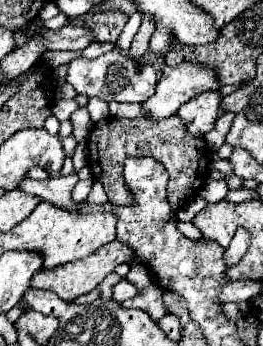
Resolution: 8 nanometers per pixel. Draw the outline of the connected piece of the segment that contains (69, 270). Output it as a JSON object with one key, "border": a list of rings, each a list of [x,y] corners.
{"border":[[[109,242],[105,246],[101,246],[97,252],[93,252],[91,256],[83,258],[83,260],[75,260],[71,264],[65,264],[65,266],[59,266],[59,268],[53,268],[53,270],[39,270],[33,280],[31,280],[31,288],[45,288],[45,290],[51,290],[55,294],[59,294],[59,298],[63,298],[65,302],[73,302],[77,296],[81,294],[89,294],[107,274],[111,274],[115,270],[115,266],[123,264],[123,262],[129,262],[131,260],[131,250],[129,246],[125,246],[123,242]]]}

